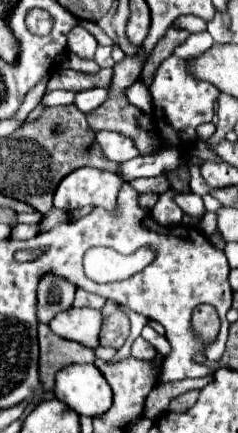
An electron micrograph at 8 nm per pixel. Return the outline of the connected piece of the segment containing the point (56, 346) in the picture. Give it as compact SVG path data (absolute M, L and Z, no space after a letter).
M48 324L38 326L38 342L40 342L40 378L46 390L54 388L54 378L58 370L68 364L94 364L96 352L78 342L54 336Z

